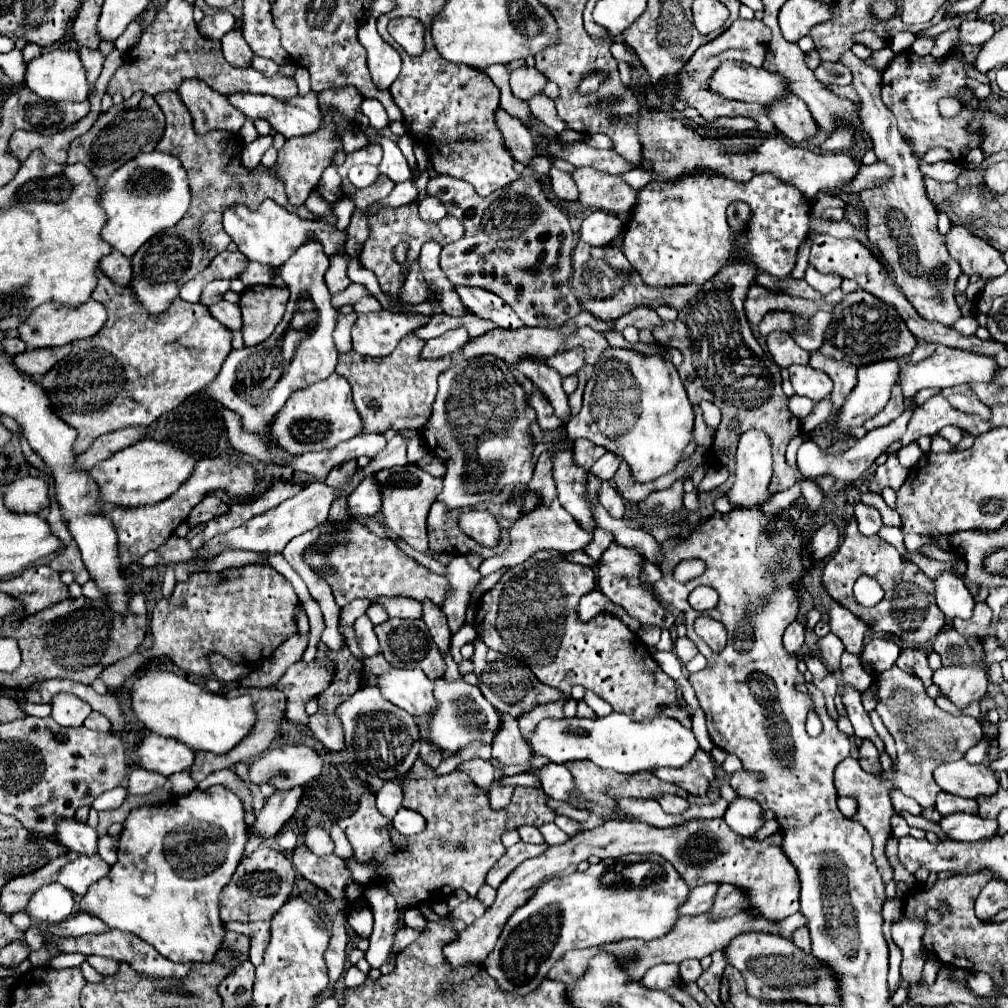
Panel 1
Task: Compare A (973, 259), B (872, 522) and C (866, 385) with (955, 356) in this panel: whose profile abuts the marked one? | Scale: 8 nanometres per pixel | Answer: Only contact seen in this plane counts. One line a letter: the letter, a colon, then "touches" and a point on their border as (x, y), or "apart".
A: apart
B: apart
C: touches (899, 371)

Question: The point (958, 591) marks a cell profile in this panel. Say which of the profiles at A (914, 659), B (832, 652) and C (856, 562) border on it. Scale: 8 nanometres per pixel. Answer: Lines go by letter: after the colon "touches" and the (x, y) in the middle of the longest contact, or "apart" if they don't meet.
A: apart
B: apart
C: touches (936, 602)

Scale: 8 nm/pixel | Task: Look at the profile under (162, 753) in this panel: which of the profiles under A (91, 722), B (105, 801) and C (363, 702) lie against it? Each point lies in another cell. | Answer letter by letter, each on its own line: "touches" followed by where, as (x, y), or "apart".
A: apart
B: apart
C: apart

